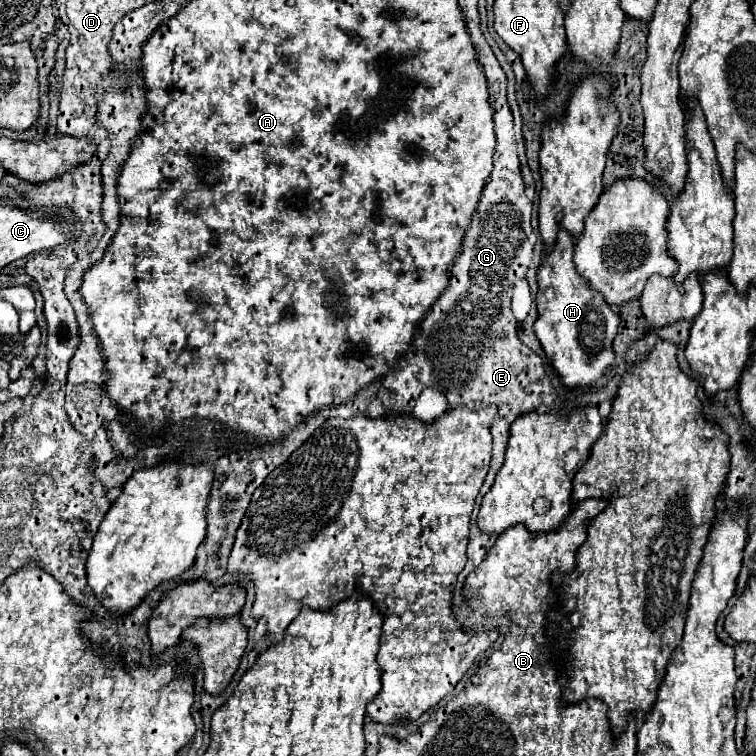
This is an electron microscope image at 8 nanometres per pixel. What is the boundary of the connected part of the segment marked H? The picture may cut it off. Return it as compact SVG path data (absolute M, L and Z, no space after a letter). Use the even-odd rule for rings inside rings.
M560 230L554 252L544 256L540 270L536 274L538 278L538 320L534 324L534 332L548 356L552 356L552 366L560 374L560 380L566 388L578 388L578 386L590 386L596 384L600 378L606 376L606 370L614 362L614 338L618 334L620 316L600 298L600 294L594 294L590 286L584 286L584 278L576 274L574 268L574 240L566 230Z

